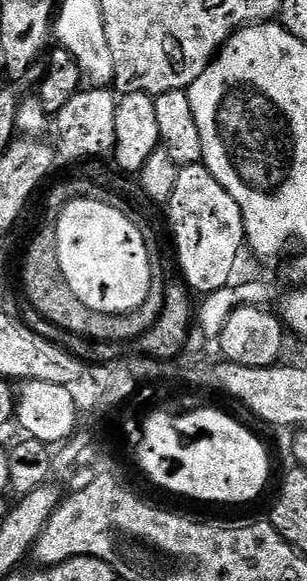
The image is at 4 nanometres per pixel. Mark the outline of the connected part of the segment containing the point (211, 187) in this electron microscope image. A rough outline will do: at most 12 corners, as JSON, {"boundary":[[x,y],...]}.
{"boundary":[[202,163],[168,204],[191,292],[232,283],[246,243],[232,193]]}

